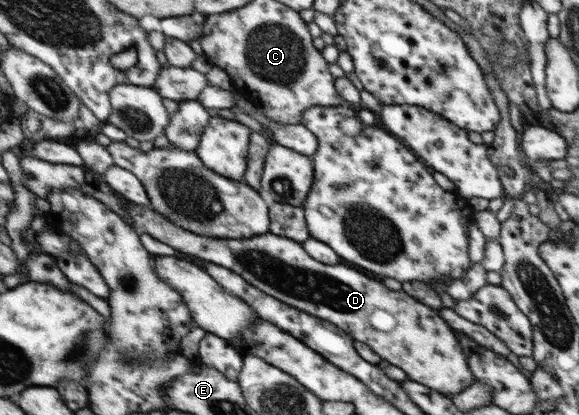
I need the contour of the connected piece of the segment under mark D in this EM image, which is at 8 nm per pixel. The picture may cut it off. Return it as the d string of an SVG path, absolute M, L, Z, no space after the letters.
M123 200L122 203L126 214L128 214L126 222L132 227L136 226L137 231L150 234L159 242L179 250L179 253L185 252L189 256L205 258L207 262L231 268L233 272L241 274L249 284L261 292L265 292L265 294L269 294L269 296L273 296L273 298L277 298L277 300L281 300L293 308L299 308L307 314L329 320L331 324L335 324L341 330L345 330L347 334L351 334L355 340L369 344L371 350L375 350L389 364L401 366L411 380L425 384L425 386L429 386L441 394L451 394L451 392L459 394L475 382L470 371L470 364L467 364L467 355L463 354L462 346L455 331L443 320L438 311L425 306L416 298L407 295L403 290L397 292L389 290L381 282L371 280L367 276L361 276L361 272L347 268L343 264L333 264L333 266L323 264L309 256L302 244L287 237L263 234L263 236L255 236L255 238L247 238L247 240L219 240L215 236L211 238L197 236L193 232L187 232L179 225L173 224L151 206L140 205L127 200Z

